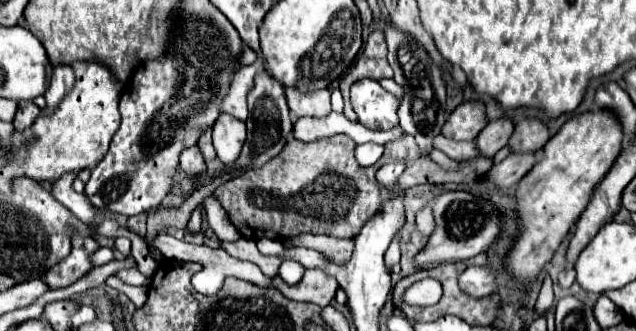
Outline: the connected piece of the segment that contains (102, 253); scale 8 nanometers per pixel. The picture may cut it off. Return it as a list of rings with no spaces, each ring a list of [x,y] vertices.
[[[99,247],[95,253],[93,253],[93,257],[91,257],[91,261],[93,261],[93,265],[97,267],[97,265],[105,265],[105,263],[109,263],[113,259],[113,249],[107,249],[107,247]]]

